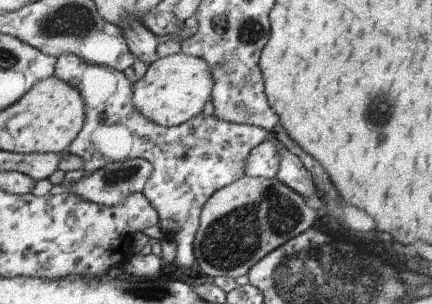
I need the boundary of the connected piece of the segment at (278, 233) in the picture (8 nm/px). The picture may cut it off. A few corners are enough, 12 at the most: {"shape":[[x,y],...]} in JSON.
{"shape":[[277,178],[203,207],[199,269],[236,279],[318,219]]}

